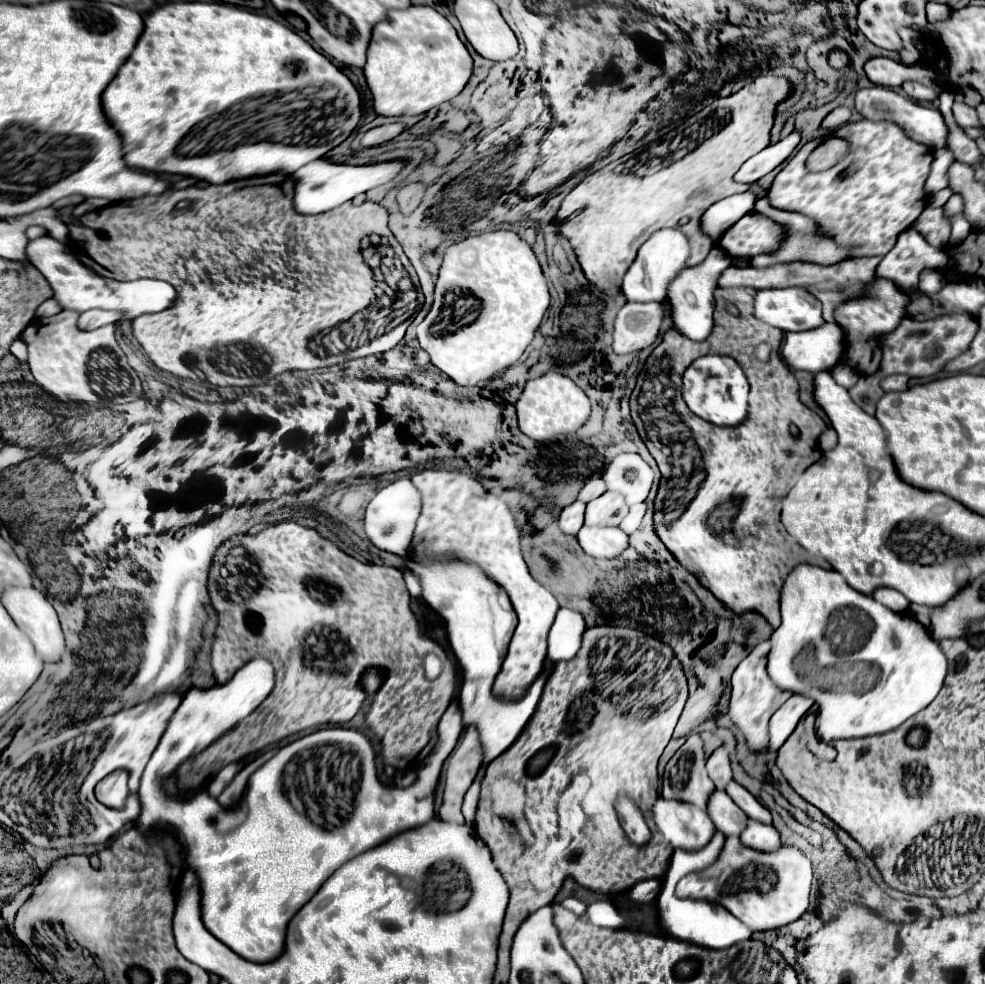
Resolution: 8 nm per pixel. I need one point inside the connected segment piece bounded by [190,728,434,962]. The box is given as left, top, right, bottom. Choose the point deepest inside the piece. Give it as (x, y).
(254, 878)

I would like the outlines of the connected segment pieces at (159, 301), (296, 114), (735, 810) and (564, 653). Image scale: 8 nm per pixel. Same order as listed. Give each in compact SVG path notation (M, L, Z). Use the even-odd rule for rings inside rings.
M44 236L44 238L30 242L26 254L28 254L28 260L31 260L30 262L46 276L46 280L50 282L50 286L54 290L54 297L64 310L84 312L84 310L90 310L90 308L102 308L102 310L120 312L122 318L116 320L120 324L120 322L126 322L126 320L134 322L136 318L140 318L144 314L162 312L176 302L176 290L168 282L162 282L162 280L118 282L114 278L104 278L104 276L96 274L94 270L86 268L70 252L70 248L62 246L62 242L54 240L52 236Z
M178 1L156 8L144 24L132 56L102 94L106 116L122 134L126 162L132 168L202 178L210 184L278 170L292 172L312 158L324 158L330 148L352 134L362 116L360 96L352 82L304 38L268 16L222 2ZM304 88L318 90L304 96ZM328 88L336 88L338 94L328 94ZM206 118L208 136L188 136Z
M724 790L712 792L712 796L708 798L706 812L714 822L716 830L720 830L724 836L732 836L732 834L738 836L746 828L748 816L732 802L732 798L728 798Z
M562 608L548 635L548 659L552 662L571 660L580 649L580 636L586 628L578 612Z

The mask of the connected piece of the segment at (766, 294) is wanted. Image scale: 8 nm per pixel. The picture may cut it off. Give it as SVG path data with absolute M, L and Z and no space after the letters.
M806 288L758 290L754 316L782 332L804 332L824 324L822 304Z

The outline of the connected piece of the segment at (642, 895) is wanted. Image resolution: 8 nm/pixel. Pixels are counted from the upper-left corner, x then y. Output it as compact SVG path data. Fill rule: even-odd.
M644 880L630 888L628 898L634 902L650 902L658 894L658 888L660 888L658 880Z

